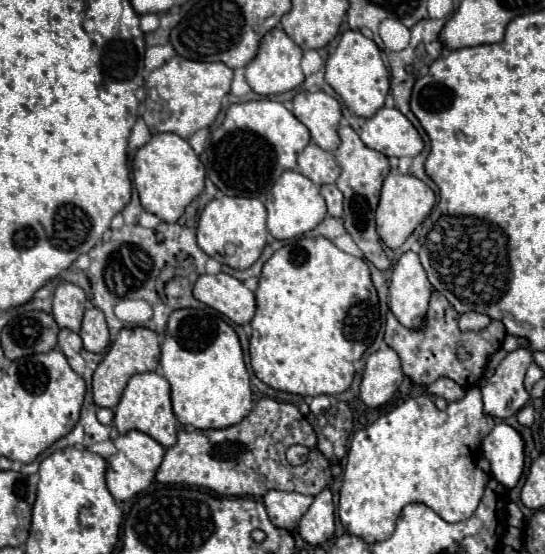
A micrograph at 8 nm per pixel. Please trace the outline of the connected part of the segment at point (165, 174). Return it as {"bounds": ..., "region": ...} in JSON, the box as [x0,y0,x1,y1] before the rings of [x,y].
{"bounds":[132,133,206,223],"region":[[[158,133],[136,151],[132,175],[142,207],[166,223],[176,223],[182,217],[186,205],[204,191],[206,171],[186,139],[178,137],[176,133]]]}

